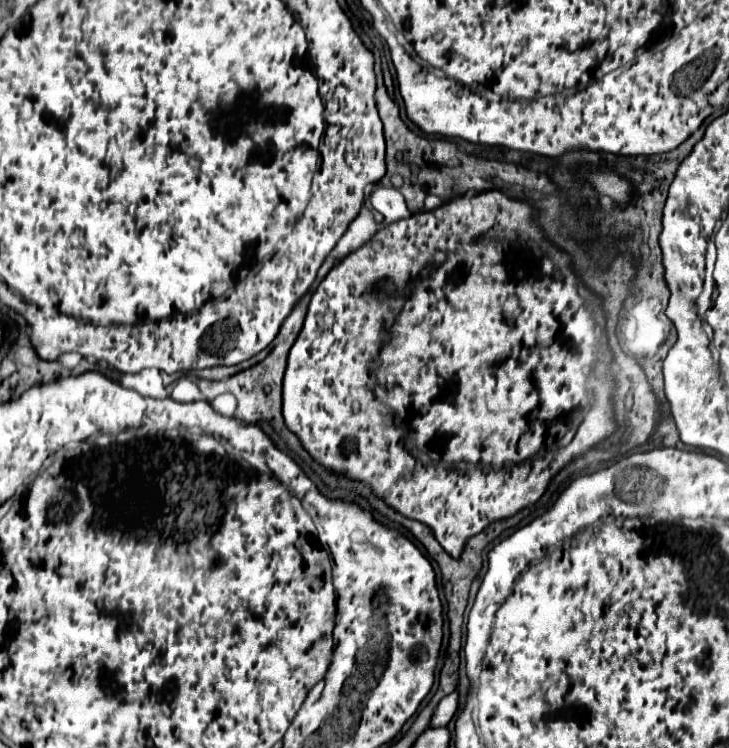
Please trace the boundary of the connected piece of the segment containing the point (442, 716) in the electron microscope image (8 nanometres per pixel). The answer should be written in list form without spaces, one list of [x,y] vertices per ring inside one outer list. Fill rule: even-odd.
[[[453,692],[453,694],[445,696],[445,698],[439,702],[439,706],[437,706],[435,714],[433,714],[431,728],[447,726],[447,724],[449,724],[449,720],[455,716],[457,708],[459,708],[459,694],[457,694],[457,692]]]

